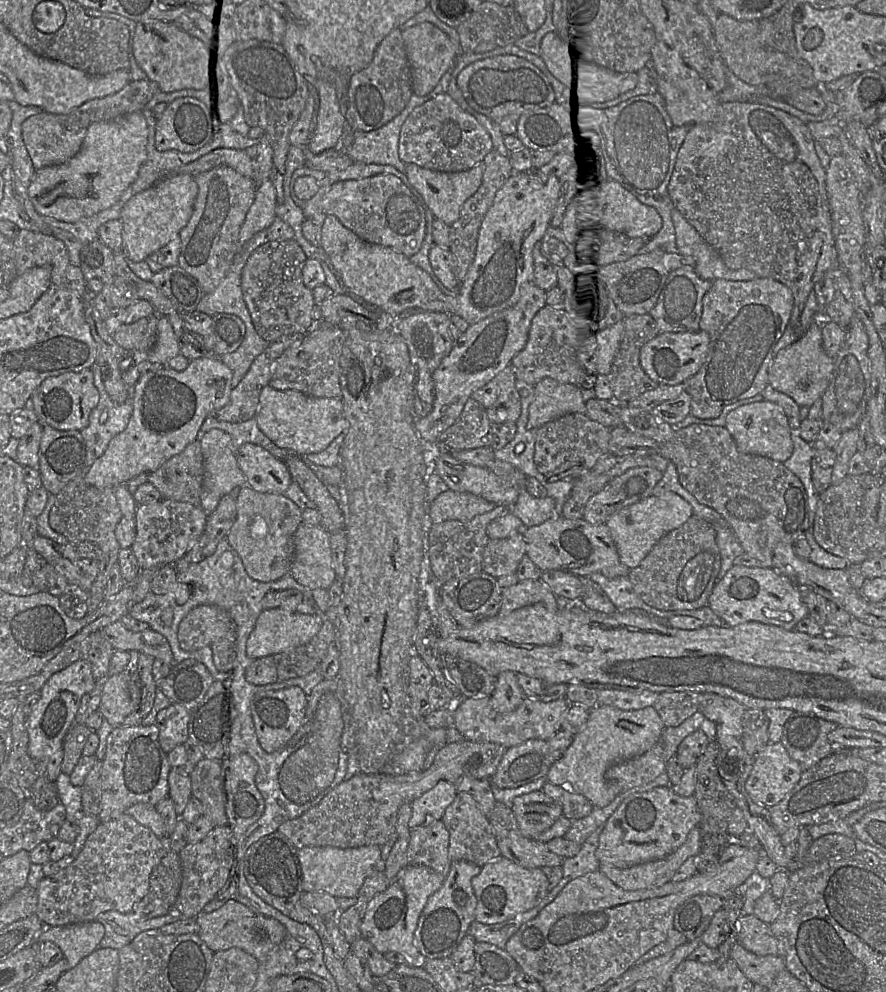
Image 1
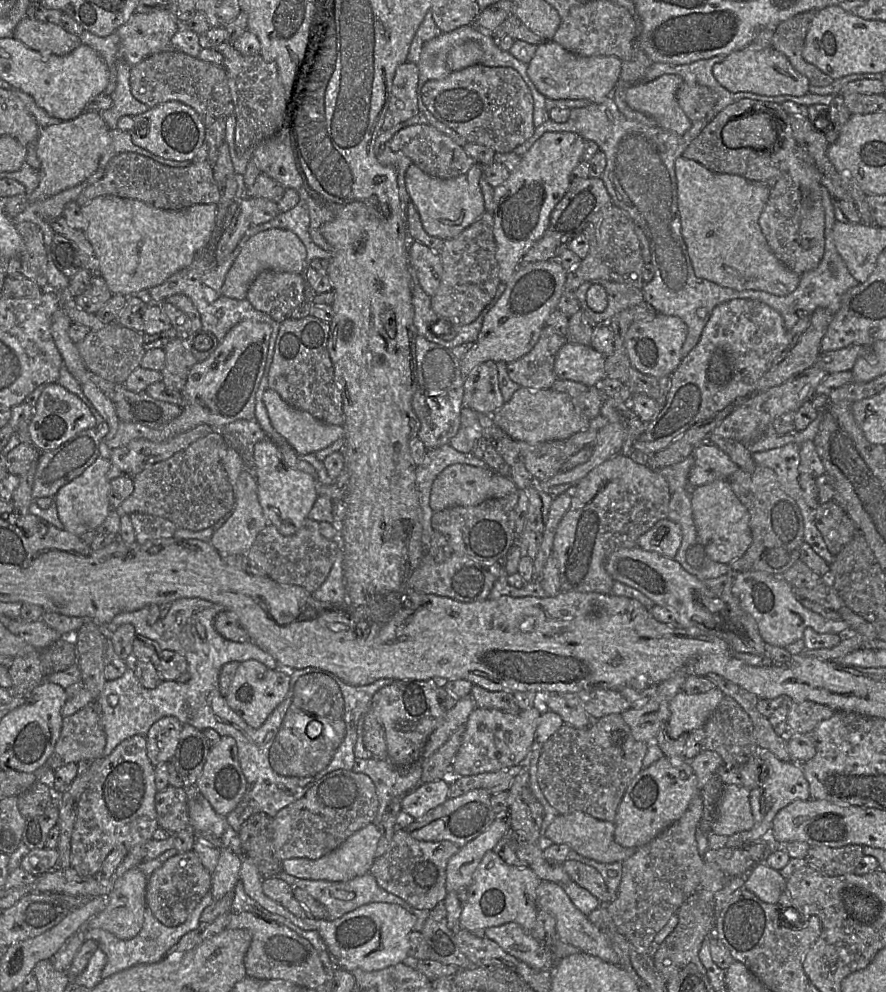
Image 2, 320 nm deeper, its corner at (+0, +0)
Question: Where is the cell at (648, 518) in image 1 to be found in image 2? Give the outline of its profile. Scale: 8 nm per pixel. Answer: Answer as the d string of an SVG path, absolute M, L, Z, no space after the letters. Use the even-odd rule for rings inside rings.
M669 518L659 520L638 538L638 547L670 559L674 559L681 544L681 527Z

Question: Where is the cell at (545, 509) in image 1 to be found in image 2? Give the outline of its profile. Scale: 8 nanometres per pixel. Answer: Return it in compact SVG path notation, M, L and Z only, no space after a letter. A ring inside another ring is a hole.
M450 444L428 450L421 465L416 467L416 487L422 512L422 538L427 552L427 545L434 534L431 524L433 510L430 508L430 492L438 475L453 464L467 464L480 468L489 468L481 459L472 453L461 453Z

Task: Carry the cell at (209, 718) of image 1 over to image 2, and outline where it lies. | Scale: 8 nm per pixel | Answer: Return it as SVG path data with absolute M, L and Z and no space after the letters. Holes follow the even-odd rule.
M189 724L182 725L178 745L170 762L184 782L183 789L196 785L210 750L201 730Z

